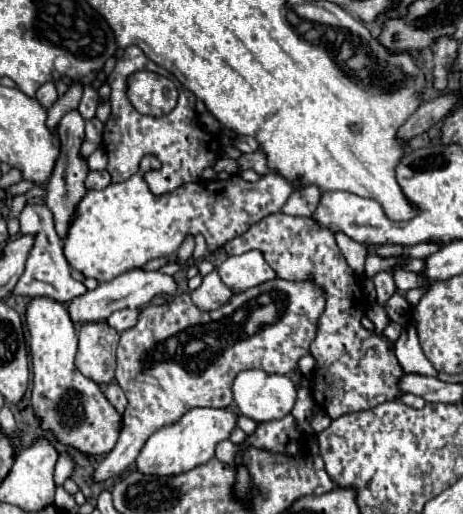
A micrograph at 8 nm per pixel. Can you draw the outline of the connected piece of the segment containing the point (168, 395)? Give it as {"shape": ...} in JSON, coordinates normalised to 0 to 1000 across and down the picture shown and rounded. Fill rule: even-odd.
{"shape":[[[587,543],[562,558],[501,574],[501,582],[467,605],[432,605],[410,574],[389,574],[354,593],[320,593],[302,601],[294,636],[259,648],[255,706],[251,706],[251,745],[276,772],[276,792],[268,800],[268,823],[251,870],[212,901],[199,932],[203,940],[229,936],[259,924],[285,897],[294,897],[302,874],[320,850],[346,831],[384,823],[397,804],[419,792],[462,792],[484,796],[501,784],[497,749],[505,733],[527,718],[566,718],[575,726],[622,730],[635,722],[648,695],[665,687],[665,675],[683,652],[683,621],[700,605],[700,570],[674,551],[639,551],[613,543]]]}

